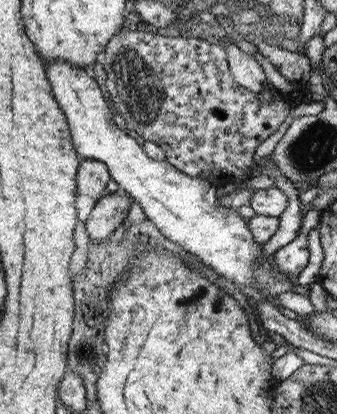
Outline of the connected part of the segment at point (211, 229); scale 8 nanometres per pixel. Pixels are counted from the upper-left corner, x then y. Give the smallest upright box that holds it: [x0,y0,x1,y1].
[44,59,294,297]

